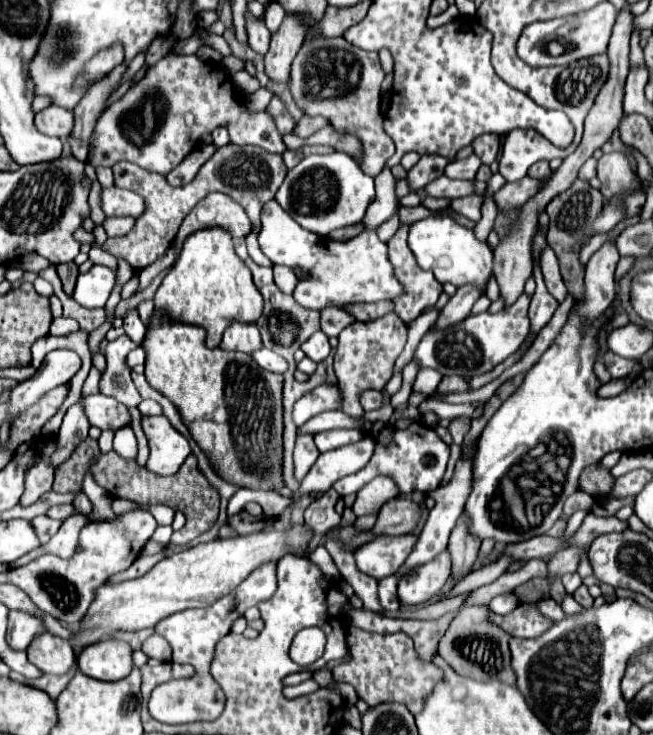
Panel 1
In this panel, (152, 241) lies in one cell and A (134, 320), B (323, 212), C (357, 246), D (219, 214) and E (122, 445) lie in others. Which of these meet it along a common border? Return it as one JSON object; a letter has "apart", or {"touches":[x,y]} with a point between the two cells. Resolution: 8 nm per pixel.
{"A":"apart","B":{"touches":[281,184]},"C":{"touches":[260,214]},"D":{"touches":[206,196]},"E":"apart"}

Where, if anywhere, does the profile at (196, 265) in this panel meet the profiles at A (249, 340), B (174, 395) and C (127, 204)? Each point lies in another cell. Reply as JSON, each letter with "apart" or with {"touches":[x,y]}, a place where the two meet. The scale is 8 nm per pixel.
{"A":{"touches":[227,326]},"B":{"touches":[189,324]},"C":"apart"}

